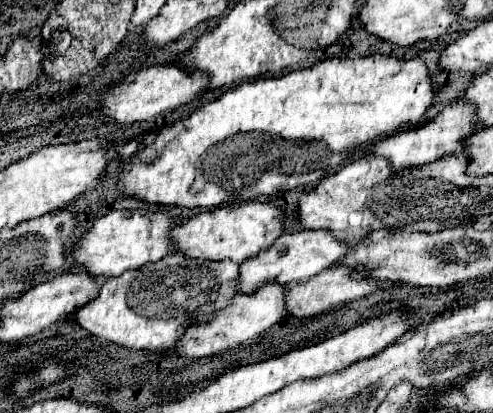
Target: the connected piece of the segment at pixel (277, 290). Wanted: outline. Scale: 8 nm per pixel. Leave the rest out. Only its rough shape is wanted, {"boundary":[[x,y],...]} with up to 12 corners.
{"boundary":[[283,284],[237,294],[175,352],[205,358],[267,332],[285,316]]}

